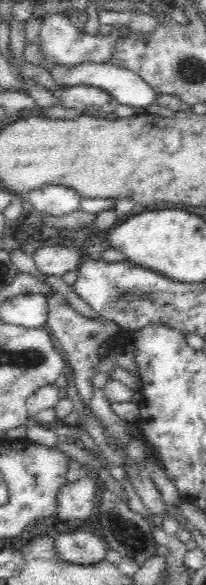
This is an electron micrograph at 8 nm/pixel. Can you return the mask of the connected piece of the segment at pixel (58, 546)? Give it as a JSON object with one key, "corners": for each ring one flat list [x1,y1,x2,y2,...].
{"corners":[[91,532,57,533,53,545,59,559,73,565,89,565,103,561,108,551,103,537]]}

